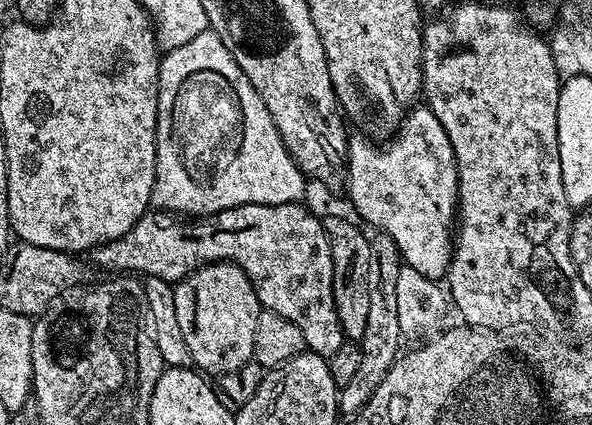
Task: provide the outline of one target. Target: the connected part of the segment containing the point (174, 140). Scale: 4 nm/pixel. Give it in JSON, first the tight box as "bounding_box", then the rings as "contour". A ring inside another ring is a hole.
{"bounding_box":[153,31,306,217],"contour":[[[203,31],[186,41],[186,45],[163,52],[158,81],[153,208],[164,213],[181,211],[184,217],[207,217],[244,203],[299,203],[305,198],[304,183],[306,176],[286,149],[262,97],[254,85],[250,85],[246,73],[242,73],[238,61],[234,61],[230,49],[226,49],[216,31]]]}

